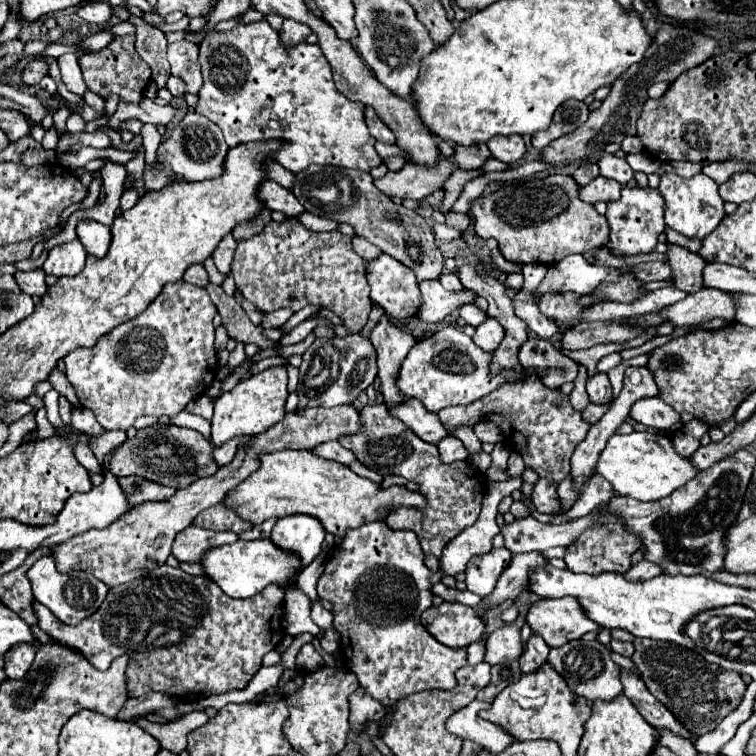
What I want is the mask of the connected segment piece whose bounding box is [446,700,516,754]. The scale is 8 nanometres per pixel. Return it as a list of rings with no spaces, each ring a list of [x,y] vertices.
[[[474,700],[460,712],[452,714],[446,722],[446,728],[460,740],[472,740],[480,744],[482,750],[496,754],[508,748],[508,744],[514,744],[516,740],[512,740],[512,736],[508,736],[508,732],[504,732],[504,728],[500,728],[498,724],[492,724],[478,716],[480,710],[488,708],[490,708],[488,702]]]

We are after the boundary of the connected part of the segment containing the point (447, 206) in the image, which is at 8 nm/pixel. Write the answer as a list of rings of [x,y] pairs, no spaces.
[[[458,168],[444,184],[445,197],[439,210],[444,214],[448,213],[463,191],[465,184],[482,174],[481,169],[468,172]]]

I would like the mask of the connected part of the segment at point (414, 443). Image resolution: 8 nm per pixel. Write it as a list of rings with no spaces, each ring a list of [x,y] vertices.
[[[372,386],[366,388],[366,394],[368,394],[368,404],[362,408],[364,430],[360,434],[342,436],[338,442],[344,448],[356,452],[358,460],[368,468],[374,468],[384,476],[398,474],[404,476],[406,480],[420,484],[420,492],[426,496],[428,506],[424,510],[396,508],[386,518],[386,524],[396,530],[416,532],[424,554],[432,554],[440,558],[444,546],[452,538],[456,538],[464,528],[472,526],[480,516],[486,482],[480,482],[476,480],[476,476],[472,476],[472,468],[468,466],[468,462],[454,462],[452,466],[442,464],[438,456],[438,446],[420,440],[398,418],[392,418],[384,408],[384,404],[376,402],[376,390]]]

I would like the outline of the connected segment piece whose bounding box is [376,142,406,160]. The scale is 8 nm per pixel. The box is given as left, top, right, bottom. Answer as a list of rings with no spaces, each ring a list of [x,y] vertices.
[[[378,142],[376,144],[376,150],[378,150],[378,154],[386,160],[386,158],[390,158],[390,156],[402,156],[402,158],[406,158],[404,156],[404,150],[400,148],[400,146],[388,146],[388,144],[384,144],[384,142]]]

